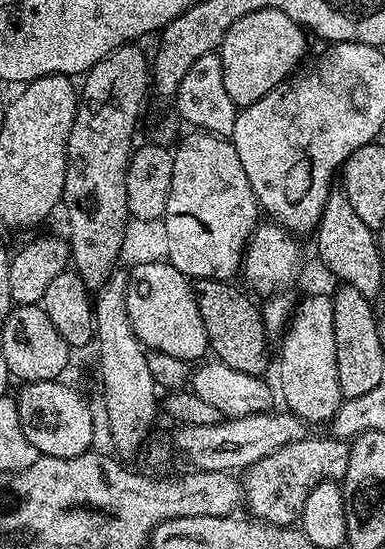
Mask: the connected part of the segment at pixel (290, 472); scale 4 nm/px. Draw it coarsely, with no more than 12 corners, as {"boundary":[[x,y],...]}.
{"boundary":[[308,436],[241,478],[250,513],[294,527],[315,485],[345,476],[351,442]]}

